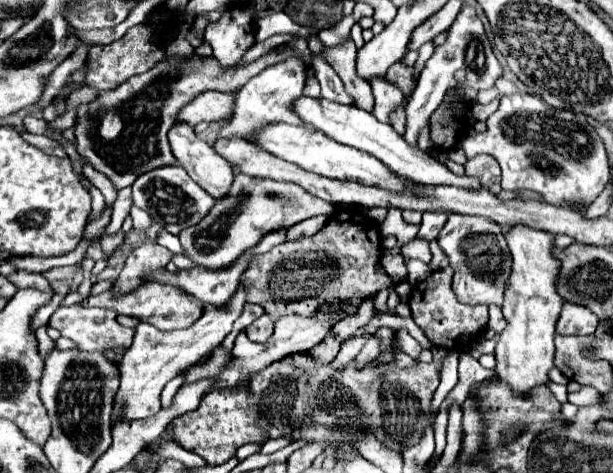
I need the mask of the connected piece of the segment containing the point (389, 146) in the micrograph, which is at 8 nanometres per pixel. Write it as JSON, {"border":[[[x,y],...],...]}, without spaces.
{"border":[[[300,97],[294,103],[294,111],[300,115],[302,121],[318,127],[318,131],[322,131],[324,135],[328,135],[330,139],[360,149],[364,153],[374,155],[376,159],[380,159],[382,163],[386,163],[392,171],[396,171],[398,175],[414,181],[414,183],[422,183],[422,185],[452,185],[452,187],[460,187],[460,189],[468,189],[468,191],[476,191],[482,189],[482,183],[478,177],[470,177],[470,175],[454,175],[446,165],[438,163],[432,155],[424,153],[418,147],[410,147],[388,123],[378,121],[372,113],[368,111],[360,111],[358,107],[352,105],[342,105],[342,103],[334,103],[328,99],[310,99],[310,97]]]}

